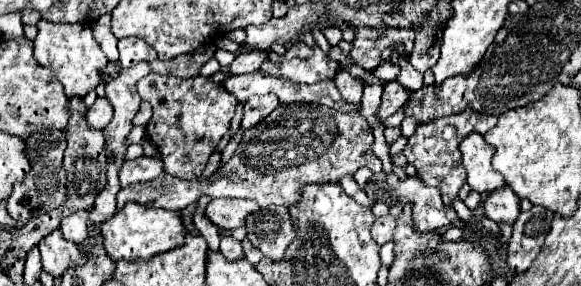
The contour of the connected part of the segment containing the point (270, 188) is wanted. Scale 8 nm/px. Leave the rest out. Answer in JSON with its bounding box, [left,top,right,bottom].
[118,104,382,210]

